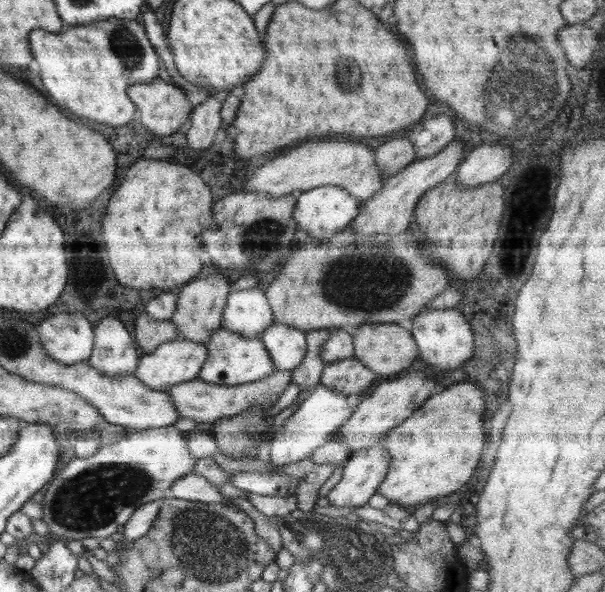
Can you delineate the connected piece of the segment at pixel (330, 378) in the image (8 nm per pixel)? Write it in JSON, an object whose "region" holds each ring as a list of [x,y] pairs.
{"region":[[[355,357],[326,364],[321,374],[321,384],[344,394],[361,394],[370,388],[378,375],[366,368]]]}

